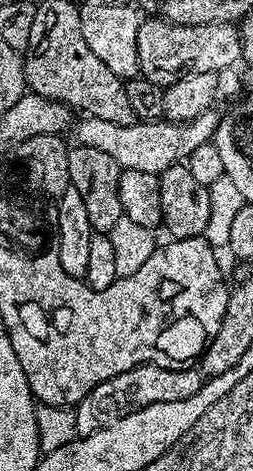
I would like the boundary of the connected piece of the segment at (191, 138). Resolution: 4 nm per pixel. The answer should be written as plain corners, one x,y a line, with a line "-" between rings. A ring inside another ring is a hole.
214,110
201,112
189,124
176,124
165,118
153,122
135,122
128,126
120,126
116,122
104,122
104,118
83,115
82,120
73,125
74,140
84,146
93,146
96,150
104,150
123,170
140,170
141,172
161,173
168,166
186,161
196,150
196,146
211,143
214,132
218,128
219,113

